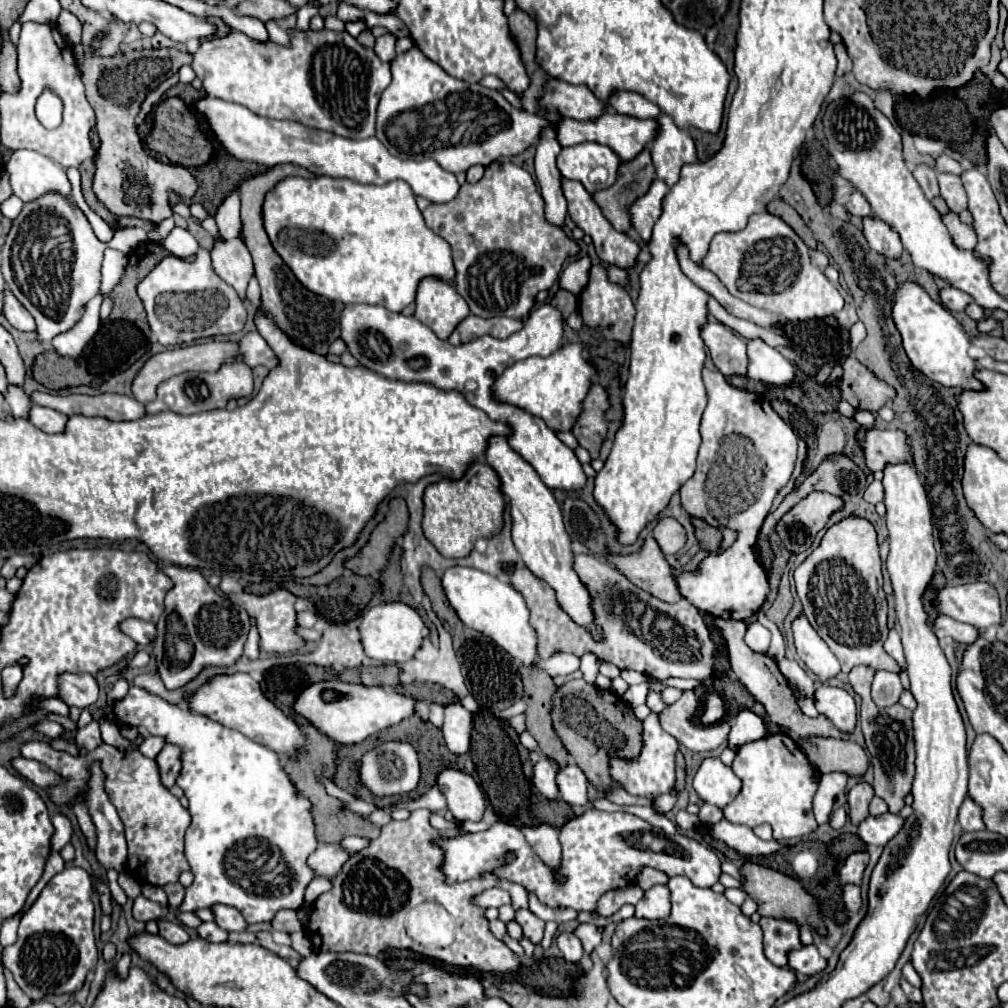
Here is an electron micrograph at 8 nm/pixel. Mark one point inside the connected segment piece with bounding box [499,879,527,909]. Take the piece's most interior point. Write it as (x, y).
(519, 895)

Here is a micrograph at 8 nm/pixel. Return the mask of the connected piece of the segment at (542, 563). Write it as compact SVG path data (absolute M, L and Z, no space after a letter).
M503 437L489 439L487 463L497 471L499 479L501 479L501 491L505 495L509 495L509 499L511 499L511 515L513 515L511 535L513 535L513 543L515 543L523 563L535 577L545 581L555 591L559 607L577 625L585 627L593 635L593 639L601 641L603 633L597 627L597 623L593 619L593 609L591 609L593 597L589 595L585 583L581 583L579 575L573 569L575 553L571 549L571 537L565 531L561 507L555 501L553 493L539 479L535 469L519 453L515 453L511 449L511 445L507 443L507 439L503 439Z

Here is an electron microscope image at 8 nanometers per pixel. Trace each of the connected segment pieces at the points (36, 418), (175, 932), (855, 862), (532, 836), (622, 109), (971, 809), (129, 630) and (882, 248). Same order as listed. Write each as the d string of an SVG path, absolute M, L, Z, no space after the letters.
M33 405L33 407L31 407L31 419L29 419L29 421L31 421L35 427L39 427L41 431L45 431L45 433L61 433L61 431L65 431L67 419L69 419L69 417L67 417L67 415L61 415L59 411Z
M159 921L159 935L169 943L187 943L191 935L185 931L183 925L171 921Z
M861 851L861 853L851 853L845 861L845 865L841 867L841 883L851 883L851 885L861 885L863 879L863 871L869 863L869 853Z
M541 823L537 827L523 827L523 835L527 837L527 843L535 851L535 855L547 867L557 871L561 865L561 843L557 837L557 829Z
M615 91L609 95L609 105L623 115L631 115L637 119L651 119L657 117L661 113L661 109L651 103L649 99L645 99L639 93L633 91Z
M965 797L961 809L959 809L959 825L963 831L981 831L985 829L985 823L981 819L981 807L973 803L973 799Z
M125 619L121 623L121 631L139 645L147 645L155 639L157 625L153 621L143 621L143 619Z
M865 217L863 227L865 227L863 229L865 239L869 247L873 247L873 251L885 255L887 259L899 259L903 255L903 245L897 239L897 233L887 223L883 223L881 219Z

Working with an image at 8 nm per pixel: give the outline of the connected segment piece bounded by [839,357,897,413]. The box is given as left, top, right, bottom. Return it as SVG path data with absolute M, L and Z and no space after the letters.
M849 357L843 363L843 379L839 383L841 395L847 403L851 403L855 409L869 409L877 413L883 405L893 401L893 387L887 383L881 383L877 375L873 375L863 363L859 363L855 357Z

